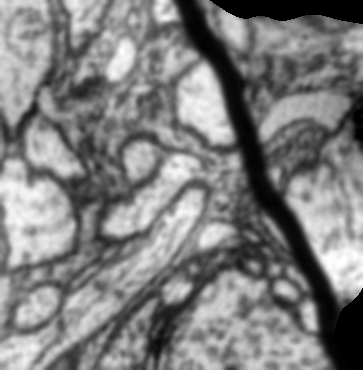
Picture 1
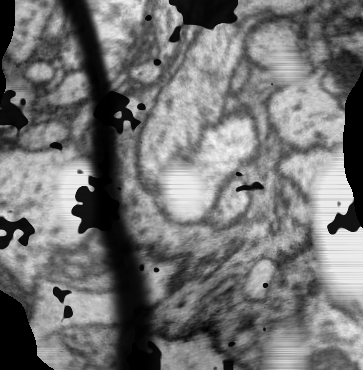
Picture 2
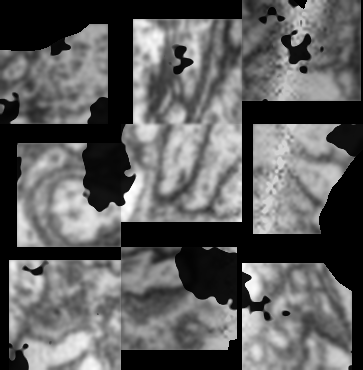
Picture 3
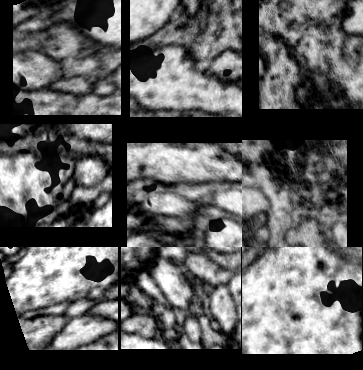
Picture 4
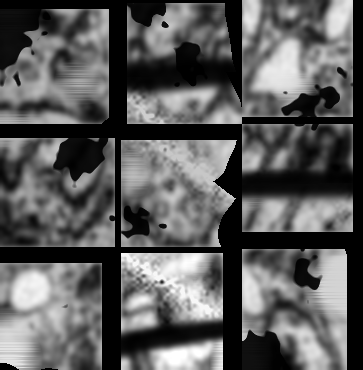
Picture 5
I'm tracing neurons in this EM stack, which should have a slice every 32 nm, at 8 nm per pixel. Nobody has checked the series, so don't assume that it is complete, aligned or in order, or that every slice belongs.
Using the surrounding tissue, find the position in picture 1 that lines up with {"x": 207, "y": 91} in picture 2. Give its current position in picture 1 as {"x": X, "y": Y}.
{"x": 121, "y": 269}

